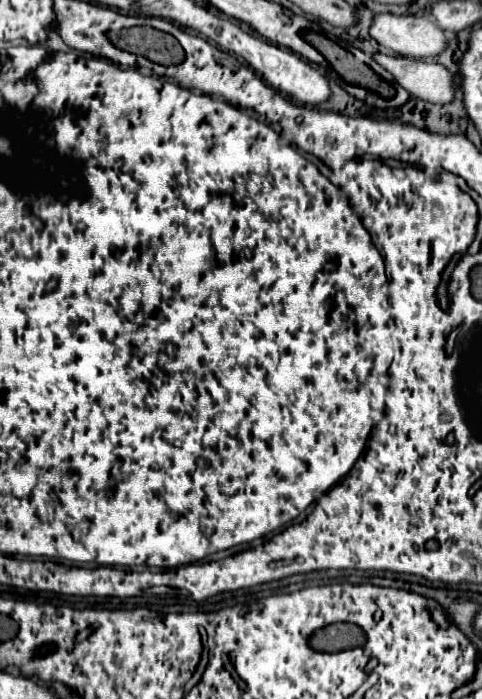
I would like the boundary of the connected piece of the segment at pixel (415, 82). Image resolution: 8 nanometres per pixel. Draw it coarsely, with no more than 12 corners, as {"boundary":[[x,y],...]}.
{"boundary":[[377,53],[415,99],[447,105],[453,75],[441,63]]}

